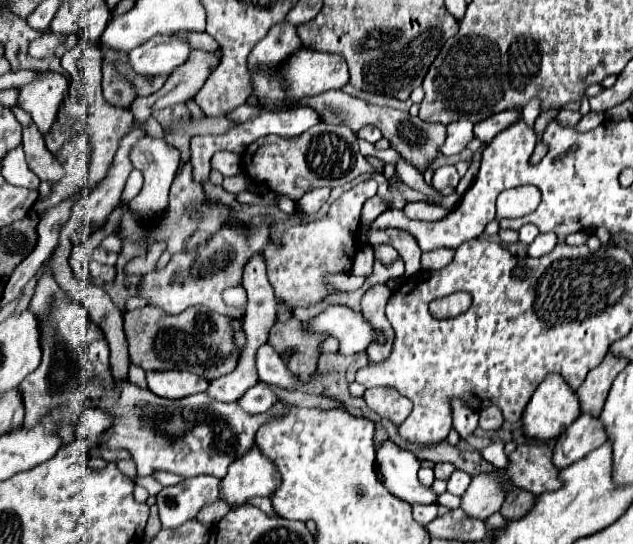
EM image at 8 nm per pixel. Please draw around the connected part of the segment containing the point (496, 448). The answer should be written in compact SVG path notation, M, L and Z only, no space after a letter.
M501 440L495 441L486 447L481 452L481 455L485 460L497 466L497 468L505 467L508 464L508 459L504 452L504 445L504 442Z

